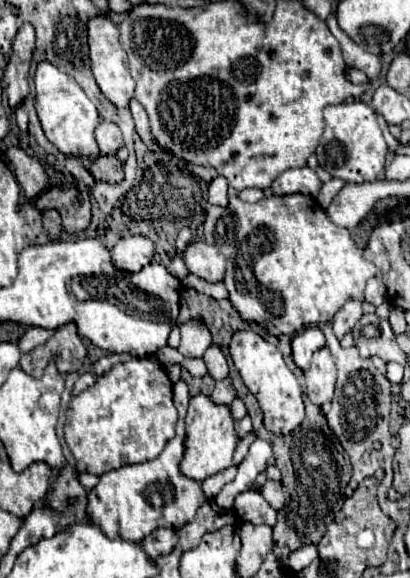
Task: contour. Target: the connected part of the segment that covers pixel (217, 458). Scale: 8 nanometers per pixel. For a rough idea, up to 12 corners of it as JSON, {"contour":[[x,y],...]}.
{"contour":[[190,399],[180,471],[204,481],[232,465],[226,405]]}

